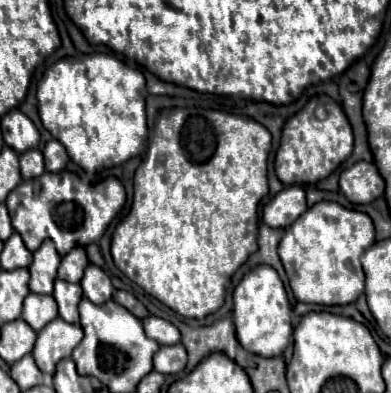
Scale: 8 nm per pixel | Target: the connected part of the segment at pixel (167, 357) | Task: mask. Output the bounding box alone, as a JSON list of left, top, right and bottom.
[154,344,188,374]

